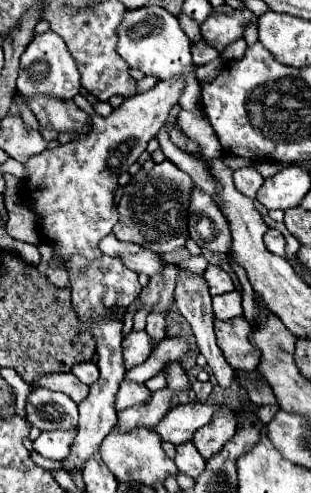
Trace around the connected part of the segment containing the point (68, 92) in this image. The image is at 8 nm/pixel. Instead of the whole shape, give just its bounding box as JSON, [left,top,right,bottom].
[18,31,80,99]

